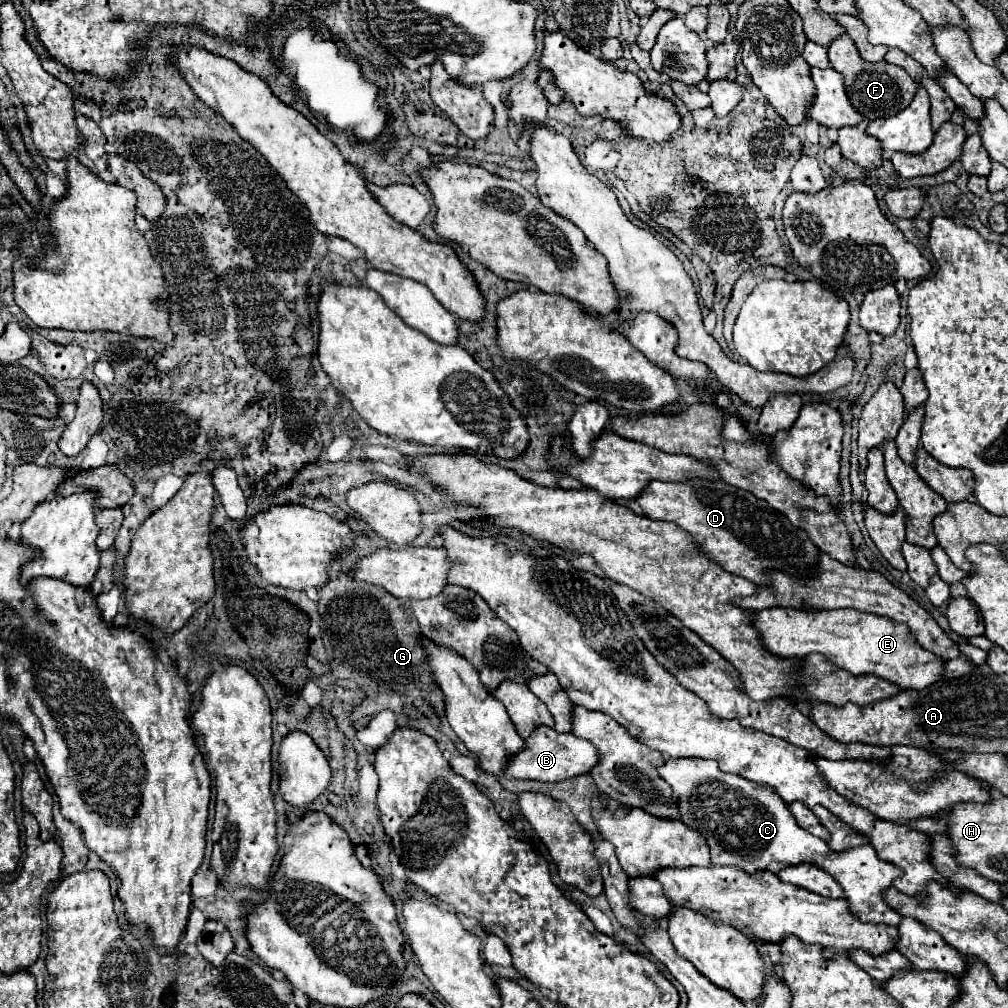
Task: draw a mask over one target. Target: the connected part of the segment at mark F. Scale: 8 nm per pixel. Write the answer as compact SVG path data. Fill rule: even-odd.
M845 33L839 39L835 39L829 47L829 63L835 71L839 71L845 77L845 87L847 87L847 95L851 105L869 121L879 119L879 117L891 117L899 111L903 111L915 97L919 83L913 81L907 71L903 71L901 67L895 67L887 61L879 61L879 63L867 63L859 57L855 43L851 41L851 37Z

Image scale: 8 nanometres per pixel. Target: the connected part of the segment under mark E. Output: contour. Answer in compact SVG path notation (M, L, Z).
M763 609L753 615L755 627L763 635L765 647L779 657L807 657L809 653L823 653L839 669L847 669L853 675L871 673L887 679L903 689L925 689L945 677L945 663L931 651L925 651L915 635L903 625L887 617L863 613L855 609Z

